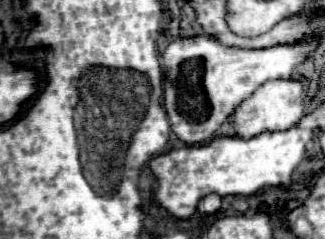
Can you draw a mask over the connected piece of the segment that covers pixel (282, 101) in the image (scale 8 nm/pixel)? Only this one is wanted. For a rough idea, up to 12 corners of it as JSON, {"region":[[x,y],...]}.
{"region":[[269,80],[233,112],[237,136],[287,130],[305,114],[303,80]]}

